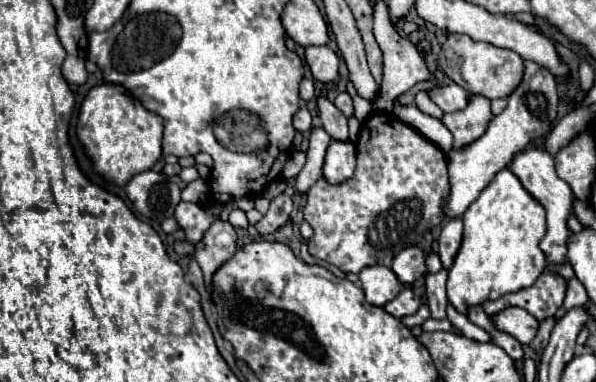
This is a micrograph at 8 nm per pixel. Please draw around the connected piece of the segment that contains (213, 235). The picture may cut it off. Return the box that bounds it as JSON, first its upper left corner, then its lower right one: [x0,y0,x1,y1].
[193,219,237,289]

